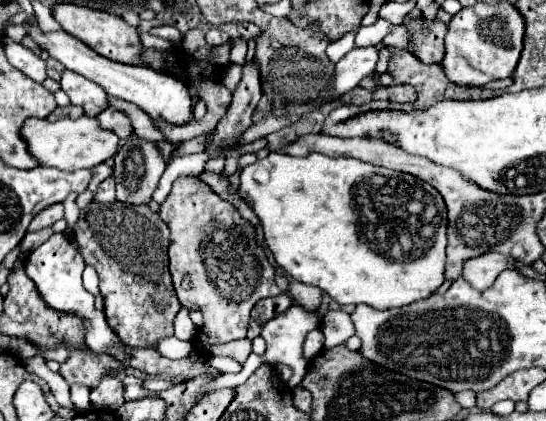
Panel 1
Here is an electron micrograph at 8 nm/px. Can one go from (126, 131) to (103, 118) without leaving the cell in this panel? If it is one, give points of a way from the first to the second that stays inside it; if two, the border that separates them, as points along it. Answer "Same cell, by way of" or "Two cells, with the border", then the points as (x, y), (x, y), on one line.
Same cell, by way of (115, 122)

